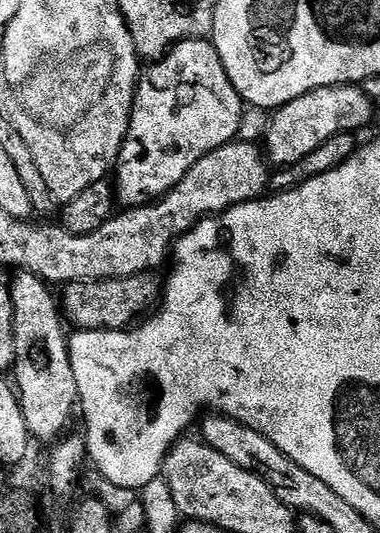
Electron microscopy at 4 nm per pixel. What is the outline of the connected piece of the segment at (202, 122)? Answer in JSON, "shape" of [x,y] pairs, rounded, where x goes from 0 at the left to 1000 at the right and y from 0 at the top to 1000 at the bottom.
{"shape":[[[553,71],[489,73],[461,83],[424,111],[405,113],[374,128],[355,159],[355,188],[345,199],[345,225],[324,278],[313,281],[313,302],[297,321],[297,349],[311,386],[324,392],[376,388],[429,366],[442,366],[463,347],[561,280],[611,266],[639,231],[639,184],[624,174],[592,122]]]}

